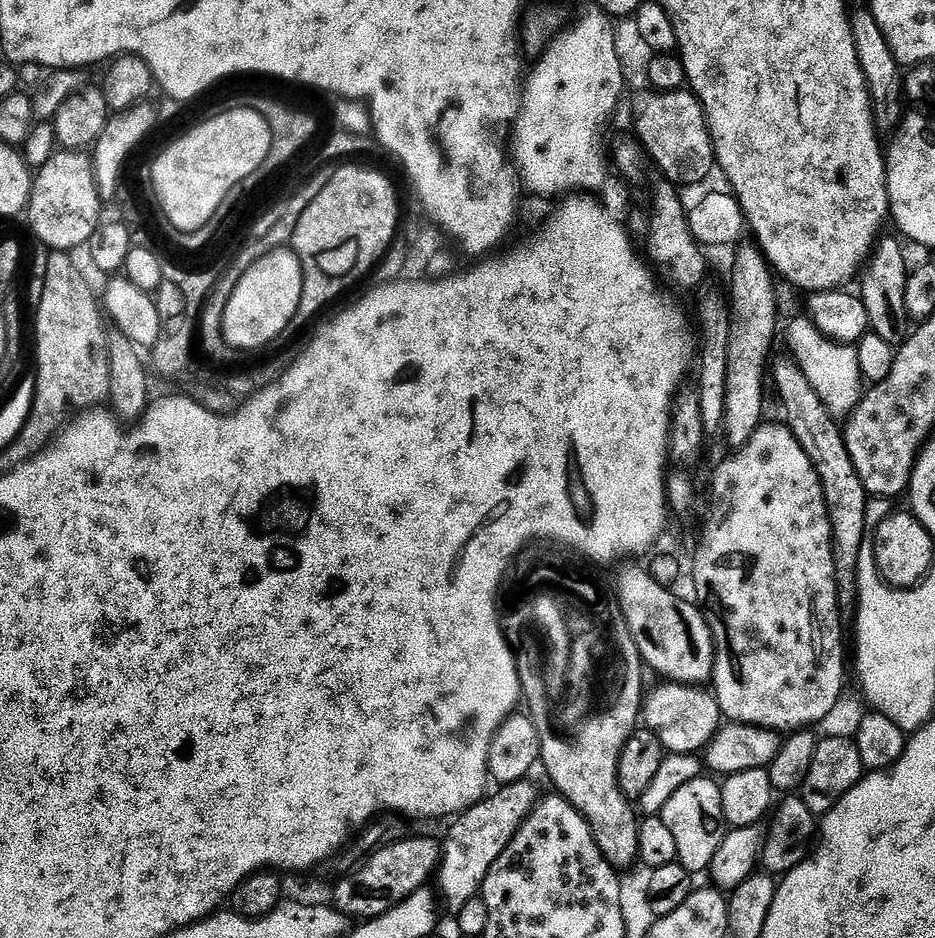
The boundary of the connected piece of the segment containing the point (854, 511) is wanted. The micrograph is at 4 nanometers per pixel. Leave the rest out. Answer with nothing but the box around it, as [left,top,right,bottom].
[770,358,870,613]

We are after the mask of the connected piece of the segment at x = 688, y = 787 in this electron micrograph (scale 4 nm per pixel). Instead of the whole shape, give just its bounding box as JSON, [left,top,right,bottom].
[658,779,726,873]

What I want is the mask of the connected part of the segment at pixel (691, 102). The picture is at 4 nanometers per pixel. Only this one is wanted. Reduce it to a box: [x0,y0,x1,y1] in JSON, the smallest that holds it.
[632,90,716,186]

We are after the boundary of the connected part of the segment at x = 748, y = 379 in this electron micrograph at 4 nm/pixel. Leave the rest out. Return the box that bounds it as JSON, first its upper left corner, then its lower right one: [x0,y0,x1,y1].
[722,242,778,448]

